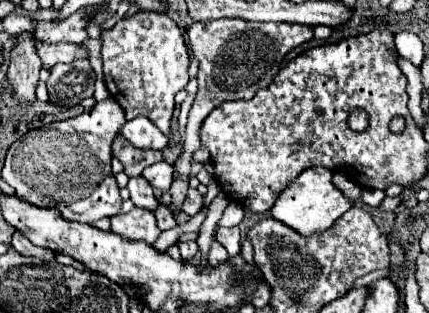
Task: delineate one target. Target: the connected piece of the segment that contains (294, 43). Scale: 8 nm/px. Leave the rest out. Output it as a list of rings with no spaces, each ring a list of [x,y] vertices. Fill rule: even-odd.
[[[215,19],[207,23],[193,23],[187,31],[189,45],[199,59],[199,91],[195,103],[189,111],[189,121],[185,129],[185,143],[179,159],[175,163],[177,173],[189,179],[193,153],[201,147],[199,125],[205,117],[223,101],[231,99],[251,99],[259,89],[267,87],[279,73],[281,61],[293,47],[299,47],[313,39],[313,29],[307,25],[287,25],[287,23],[253,23],[245,19]]]

